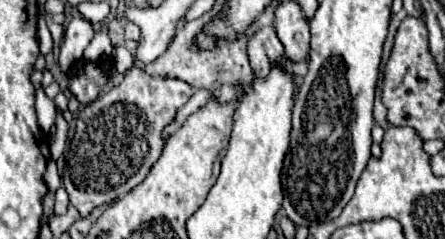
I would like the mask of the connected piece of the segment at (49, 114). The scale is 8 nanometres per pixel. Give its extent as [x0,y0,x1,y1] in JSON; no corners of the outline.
[30,70,56,134]

